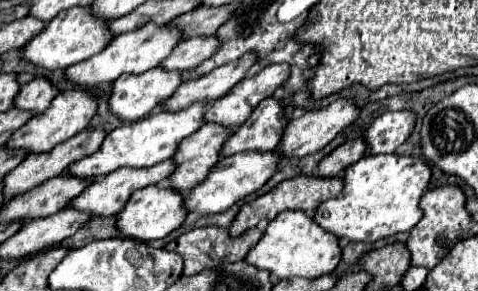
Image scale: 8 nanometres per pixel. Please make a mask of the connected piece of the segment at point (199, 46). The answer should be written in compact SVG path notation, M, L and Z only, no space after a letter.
M199 36L199 38L189 38L181 40L173 52L161 62L163 70L191 70L193 66L199 66L209 54L217 50L217 38L213 36Z

